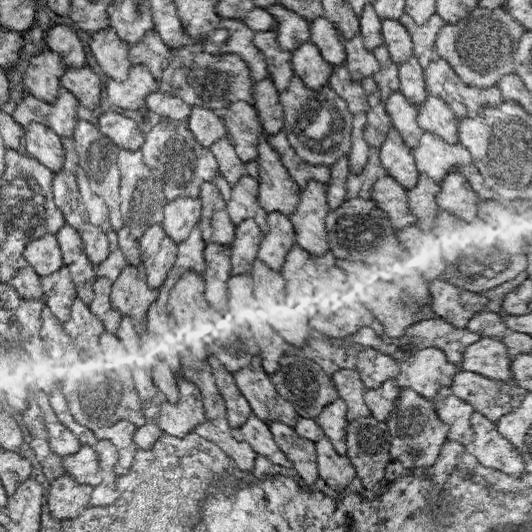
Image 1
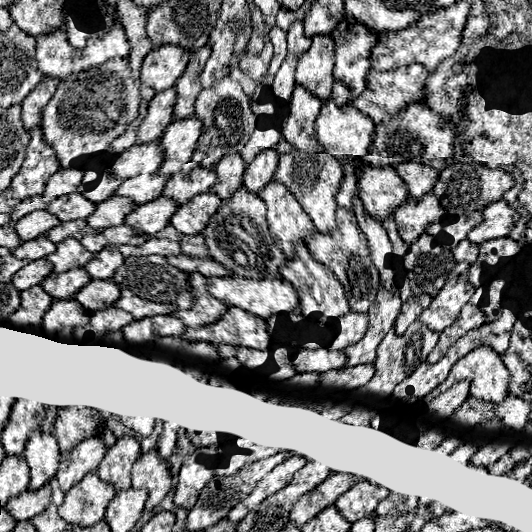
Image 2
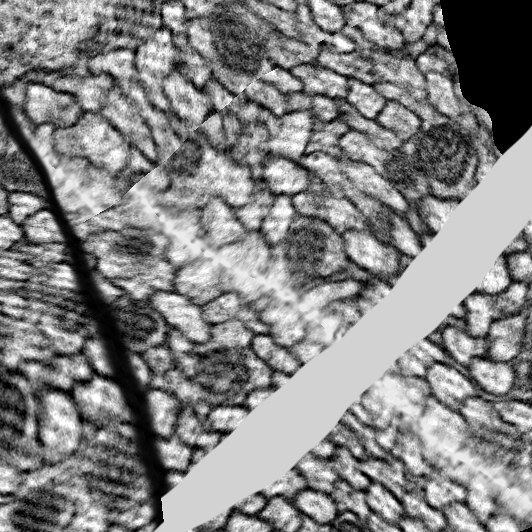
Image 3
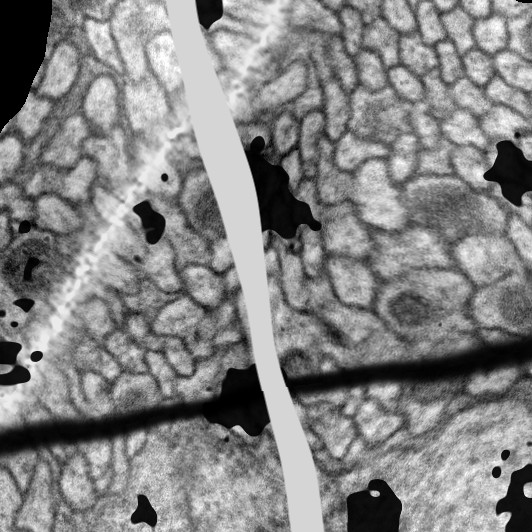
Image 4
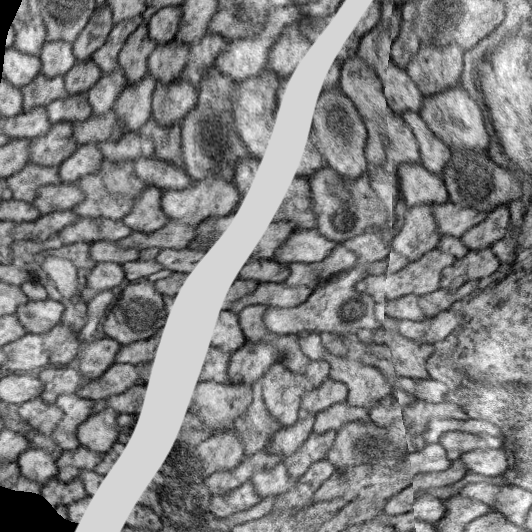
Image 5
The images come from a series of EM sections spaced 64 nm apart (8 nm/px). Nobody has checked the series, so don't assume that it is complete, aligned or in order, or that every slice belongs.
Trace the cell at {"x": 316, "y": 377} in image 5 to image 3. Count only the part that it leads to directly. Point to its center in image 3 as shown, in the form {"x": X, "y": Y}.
{"x": 247, "y": 113}

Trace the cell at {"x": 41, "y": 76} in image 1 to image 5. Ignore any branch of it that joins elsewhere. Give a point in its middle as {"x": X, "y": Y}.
{"x": 43, "y": 417}

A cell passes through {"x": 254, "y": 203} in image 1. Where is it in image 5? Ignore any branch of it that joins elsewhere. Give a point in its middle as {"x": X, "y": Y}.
{"x": 188, "y": 261}

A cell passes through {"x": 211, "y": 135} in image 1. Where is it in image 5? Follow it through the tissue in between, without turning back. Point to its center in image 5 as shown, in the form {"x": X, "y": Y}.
{"x": 107, "y": 276}

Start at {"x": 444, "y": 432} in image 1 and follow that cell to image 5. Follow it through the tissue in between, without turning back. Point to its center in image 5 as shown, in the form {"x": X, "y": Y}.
{"x": 460, "y": 122}

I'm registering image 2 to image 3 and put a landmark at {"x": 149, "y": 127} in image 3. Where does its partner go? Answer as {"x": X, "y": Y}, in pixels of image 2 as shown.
{"x": 443, "y": 359}

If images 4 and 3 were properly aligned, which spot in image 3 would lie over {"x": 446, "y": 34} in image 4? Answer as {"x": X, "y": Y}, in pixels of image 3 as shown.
{"x": 260, "y": 518}

